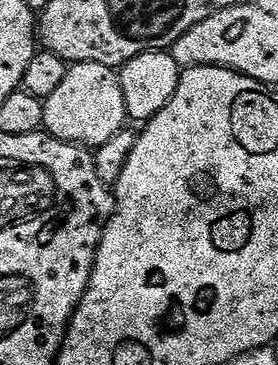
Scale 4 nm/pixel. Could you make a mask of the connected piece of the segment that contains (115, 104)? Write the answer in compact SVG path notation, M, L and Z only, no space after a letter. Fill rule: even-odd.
M75 62L60 80L60 88L44 99L45 133L61 142L73 142L83 148L96 148L104 140L112 140L116 132L127 125L124 92L118 83L118 74L104 64Z

